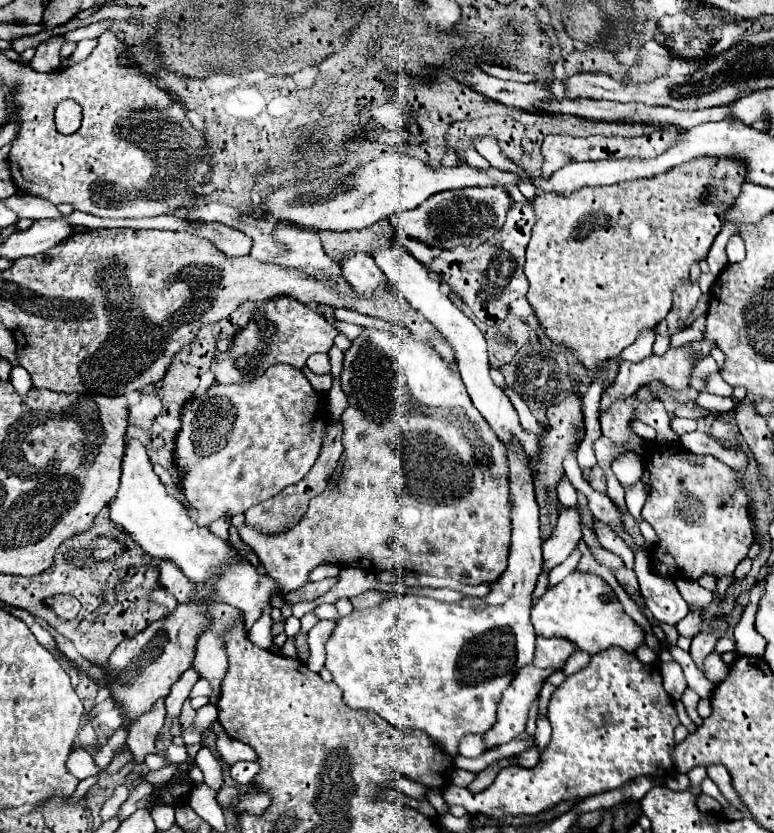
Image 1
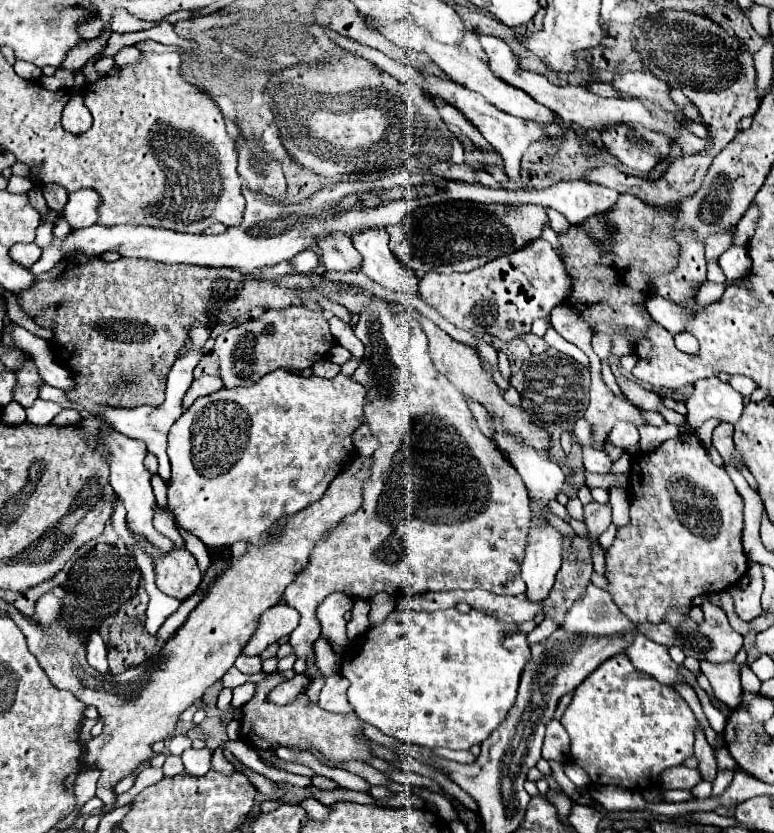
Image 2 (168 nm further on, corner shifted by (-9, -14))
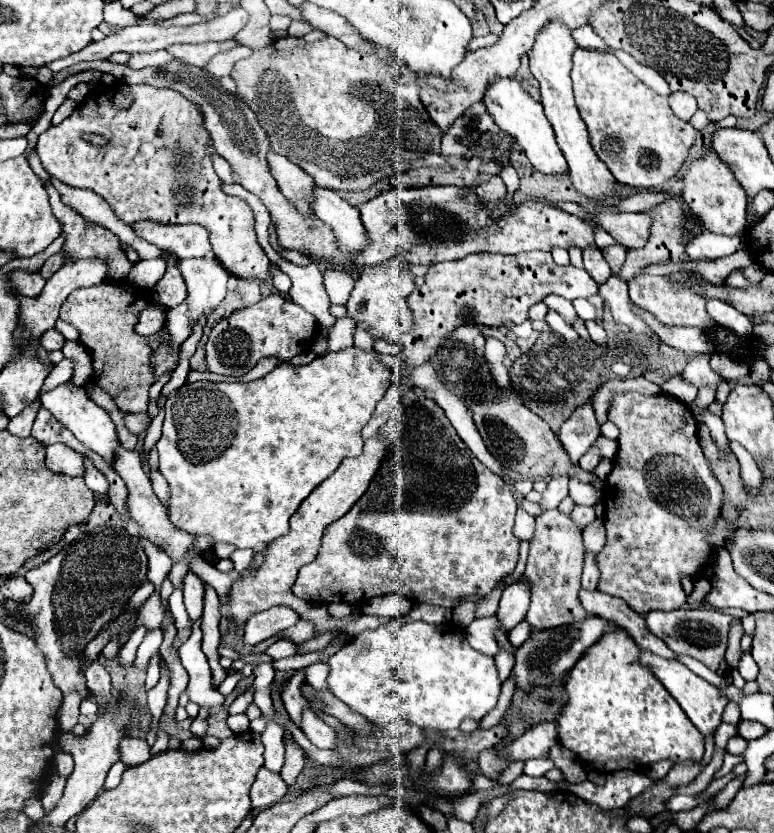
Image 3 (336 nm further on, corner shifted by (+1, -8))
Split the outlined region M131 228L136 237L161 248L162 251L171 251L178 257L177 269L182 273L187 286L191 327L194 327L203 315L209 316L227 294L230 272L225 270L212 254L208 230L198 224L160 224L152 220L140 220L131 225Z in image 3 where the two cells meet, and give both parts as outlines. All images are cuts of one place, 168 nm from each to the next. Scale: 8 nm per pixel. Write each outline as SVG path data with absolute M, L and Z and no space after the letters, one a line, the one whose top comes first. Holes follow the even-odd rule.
M140 220L131 225L139 237L162 251L171 251L178 259L208 256L213 253L208 230L198 224L160 224Z
M215 255L179 259L177 269L187 286L191 327L200 317L209 316L227 294L230 272L222 267Z

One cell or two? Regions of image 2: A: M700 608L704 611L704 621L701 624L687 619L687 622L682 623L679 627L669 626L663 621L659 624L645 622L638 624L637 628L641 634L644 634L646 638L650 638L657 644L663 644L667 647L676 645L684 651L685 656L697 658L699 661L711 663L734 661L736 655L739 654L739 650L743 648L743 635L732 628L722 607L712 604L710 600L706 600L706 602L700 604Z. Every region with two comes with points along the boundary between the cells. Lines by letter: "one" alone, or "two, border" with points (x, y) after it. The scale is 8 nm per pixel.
A: one

